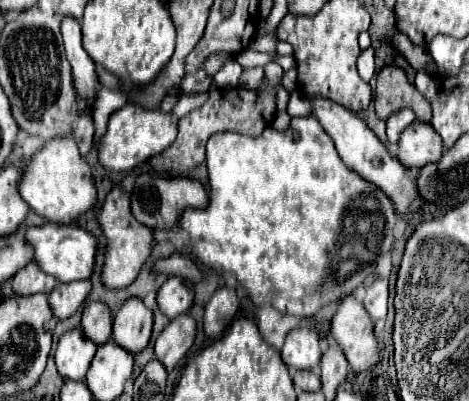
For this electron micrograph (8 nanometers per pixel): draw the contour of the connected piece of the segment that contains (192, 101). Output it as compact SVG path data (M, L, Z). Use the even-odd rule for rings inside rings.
M206 91L206 93L200 93L200 95L186 95L186 93L182 93L180 99L178 99L178 105L176 105L176 109L174 109L174 115L184 117L188 111L200 107L206 99L208 99L208 91Z

